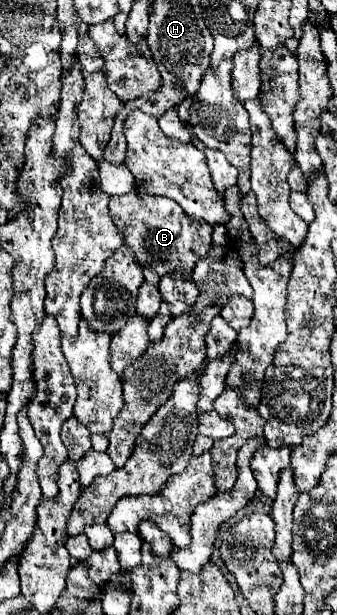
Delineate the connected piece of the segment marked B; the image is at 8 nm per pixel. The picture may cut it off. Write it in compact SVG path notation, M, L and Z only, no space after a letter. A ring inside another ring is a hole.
M128 192L122 196L112 196L110 216L120 234L124 234L124 244L134 250L136 262L142 268L164 274L182 274L184 278L192 276L194 264L208 254L212 248L212 226L196 220L188 220L184 210L168 198L148 196L144 192Z

